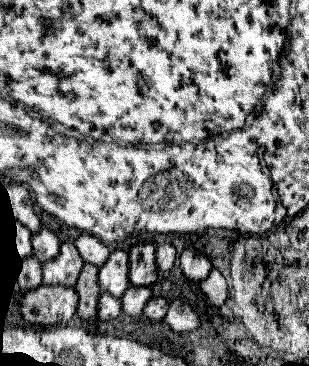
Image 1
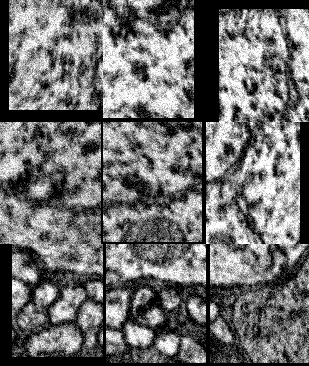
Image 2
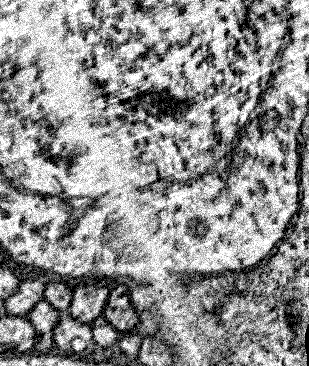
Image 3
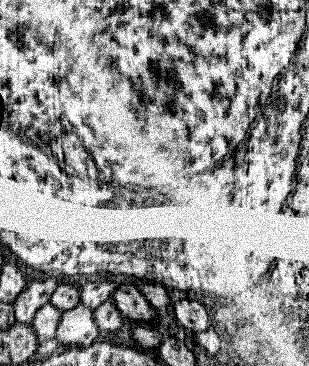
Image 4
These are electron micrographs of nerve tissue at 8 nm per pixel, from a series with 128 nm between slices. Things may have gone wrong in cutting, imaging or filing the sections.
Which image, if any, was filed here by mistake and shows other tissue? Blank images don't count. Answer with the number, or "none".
none

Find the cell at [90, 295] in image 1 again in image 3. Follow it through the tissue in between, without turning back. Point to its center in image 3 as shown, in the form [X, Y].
[44, 318]

